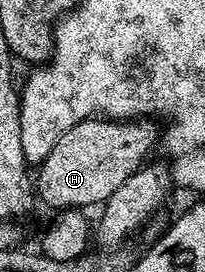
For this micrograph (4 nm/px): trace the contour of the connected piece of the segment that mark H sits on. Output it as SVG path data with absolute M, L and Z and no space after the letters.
M94 118L71 126L71 130L67 130L67 134L63 134L63 138L59 138L59 142L55 142L55 146L51 146L51 154L47 154L47 158L42 160L36 169L35 192L40 203L42 200L47 207L57 208L53 210L70 208L85 210L88 209L88 204L104 205L105 200L111 198L111 194L115 194L115 190L119 190L119 186L123 186L123 182L127 182L127 178L131 178L131 174L135 174L138 168L146 163L145 155L152 150L153 143L156 140L158 143L159 140L159 128L156 126L158 127L149 118L136 120Z

